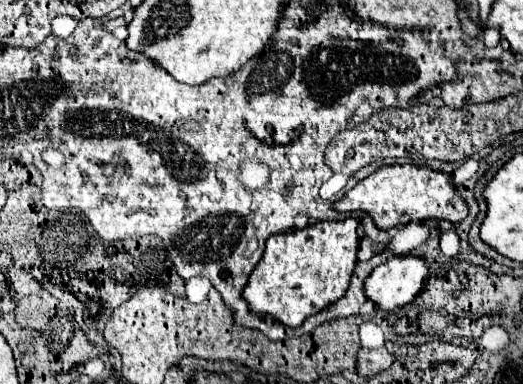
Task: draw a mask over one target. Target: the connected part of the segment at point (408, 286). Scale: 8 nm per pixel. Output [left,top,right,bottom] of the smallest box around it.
[364,255,428,311]

